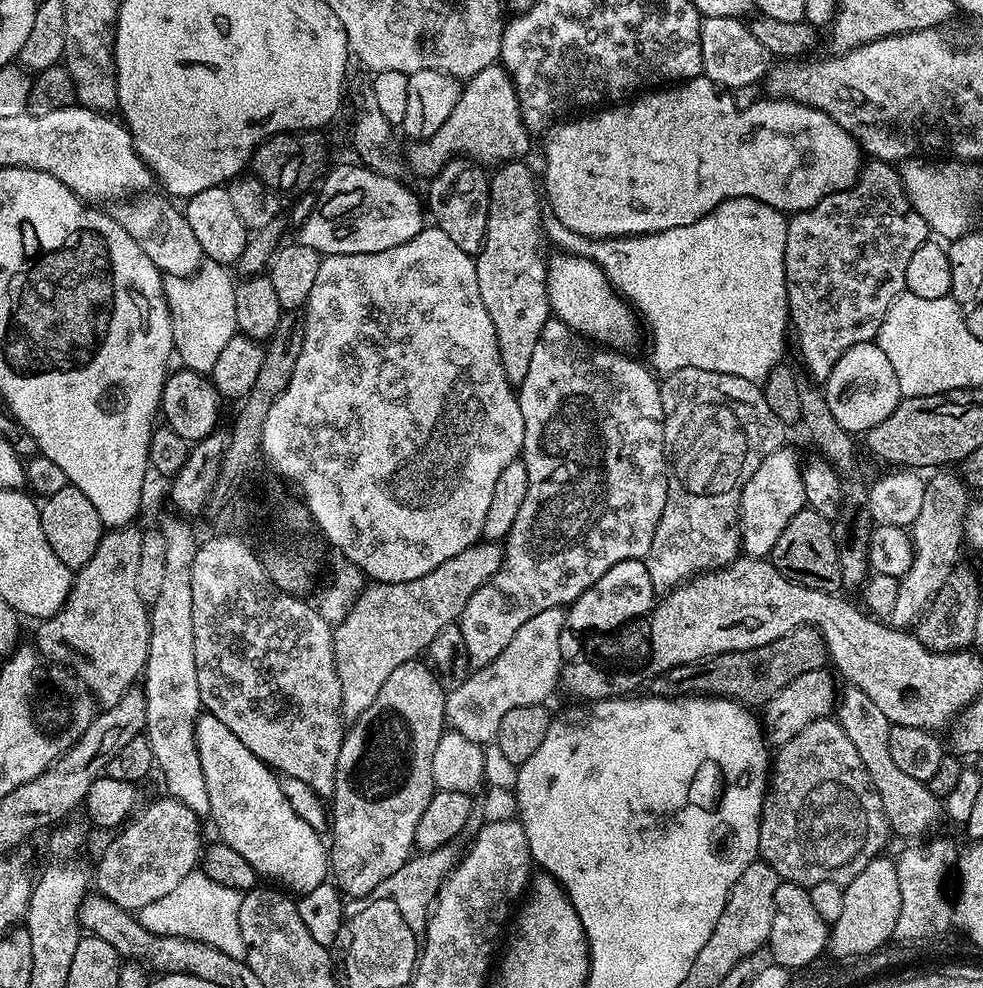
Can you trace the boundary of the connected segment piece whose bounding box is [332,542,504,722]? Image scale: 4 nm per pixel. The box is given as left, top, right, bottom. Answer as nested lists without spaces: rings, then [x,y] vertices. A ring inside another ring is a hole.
[[[477,542],[472,544],[462,554],[454,554],[454,558],[446,558],[442,566],[430,570],[430,574],[422,574],[422,578],[414,578],[410,582],[397,584],[369,583],[350,606],[346,618],[332,630],[332,650],[334,652],[334,666],[338,670],[338,682],[342,684],[342,710],[341,716],[345,721],[351,722],[359,718],[378,698],[378,690],[382,690],[382,682],[402,666],[402,662],[417,659],[427,648],[430,642],[441,639],[443,628],[457,623],[474,590],[492,579],[504,561],[504,550],[496,542]]]

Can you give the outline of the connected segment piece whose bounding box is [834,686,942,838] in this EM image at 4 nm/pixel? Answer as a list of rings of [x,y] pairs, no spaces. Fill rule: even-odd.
[[[848,686],[839,693],[838,703],[834,709],[834,716],[846,730],[846,738],[854,742],[854,750],[858,750],[858,758],[862,758],[862,766],[870,774],[870,782],[874,782],[874,790],[878,790],[878,798],[882,798],[884,813],[888,819],[888,827],[893,833],[908,838],[920,838],[927,828],[932,828],[942,820],[942,800],[931,792],[929,785],[918,778],[910,778],[894,762],[890,755],[890,730],[886,714],[874,706],[868,695],[862,690]]]

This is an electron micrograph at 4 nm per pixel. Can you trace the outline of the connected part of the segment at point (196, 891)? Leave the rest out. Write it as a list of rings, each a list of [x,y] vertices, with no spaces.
[[[195,870],[184,876],[170,894],[150,902],[138,912],[140,924],[154,935],[176,935],[194,939],[236,958],[246,957],[244,940],[239,926],[239,910],[243,893],[214,882],[203,871]]]

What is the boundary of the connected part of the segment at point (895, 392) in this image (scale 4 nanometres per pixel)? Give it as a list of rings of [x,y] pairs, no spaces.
[[[863,344],[850,346],[850,350],[838,358],[834,370],[830,370],[830,378],[822,384],[826,406],[830,406],[838,426],[853,434],[867,434],[871,428],[878,426],[878,422],[890,418],[902,399],[894,370],[887,366],[872,368],[870,349]]]

